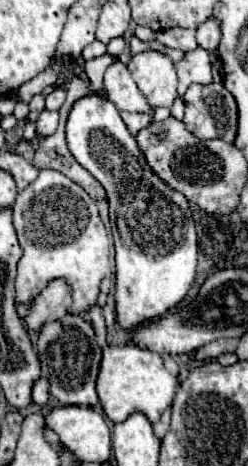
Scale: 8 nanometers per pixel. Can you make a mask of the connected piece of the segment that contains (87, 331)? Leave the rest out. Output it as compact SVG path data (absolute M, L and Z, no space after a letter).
M65 313L61 321L51 321L39 331L37 353L41 363L41 373L51 383L51 395L63 405L95 405L97 391L95 381L101 365L101 347L95 339L95 329L85 319L85 315Z

